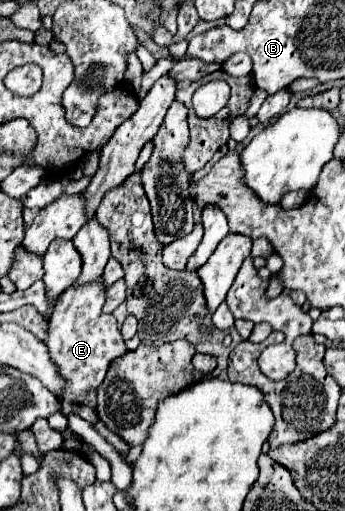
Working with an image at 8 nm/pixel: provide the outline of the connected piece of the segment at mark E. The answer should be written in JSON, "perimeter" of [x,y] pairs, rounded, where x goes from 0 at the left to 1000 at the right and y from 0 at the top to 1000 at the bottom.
{"perimeter":[[[281,548],[252,560],[206,560],[165,591],[148,630],[142,630],[142,658],[130,677],[142,681],[142,697],[165,716],[165,732],[188,744],[188,759],[171,779],[171,806],[188,814],[223,810],[258,830],[281,830],[281,759],[293,755],[316,712],[351,701],[368,681],[339,642],[339,626],[328,614],[299,611],[304,595],[304,560],[299,548]]]}

